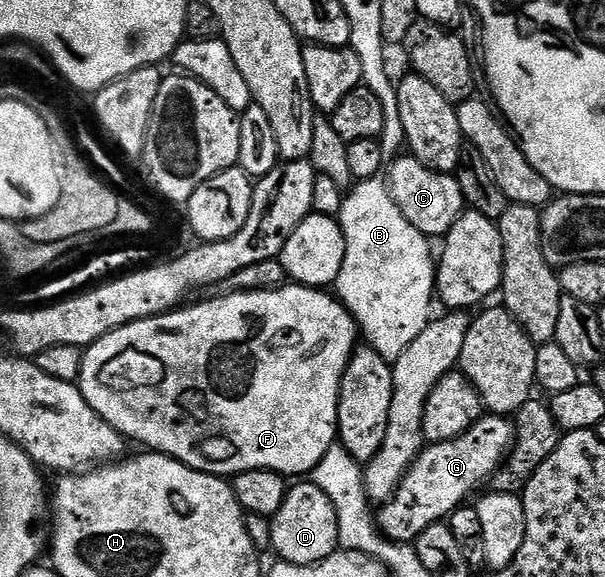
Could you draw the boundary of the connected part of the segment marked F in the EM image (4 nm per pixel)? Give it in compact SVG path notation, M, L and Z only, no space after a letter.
M287 282L277 288L259 288L255 292L231 290L228 293L228 296L219 296L216 300L203 300L192 308L180 307L178 310L165 312L161 316L150 316L147 320L138 320L105 334L83 352L83 365L79 371L83 397L89 402L99 400L98 407L107 408L109 423L112 428L119 429L120 436L128 441L136 440L137 443L144 444L144 449L180 460L185 466L198 472L208 472L211 476L224 478L234 478L237 473L249 470L269 470L284 478L299 478L302 477L299 476L302 472L314 473L321 458L337 440L337 432L333 427L335 406L339 398L343 371L357 348L357 325L350 312L334 295L326 296L326 291L306 288L304 284Z

